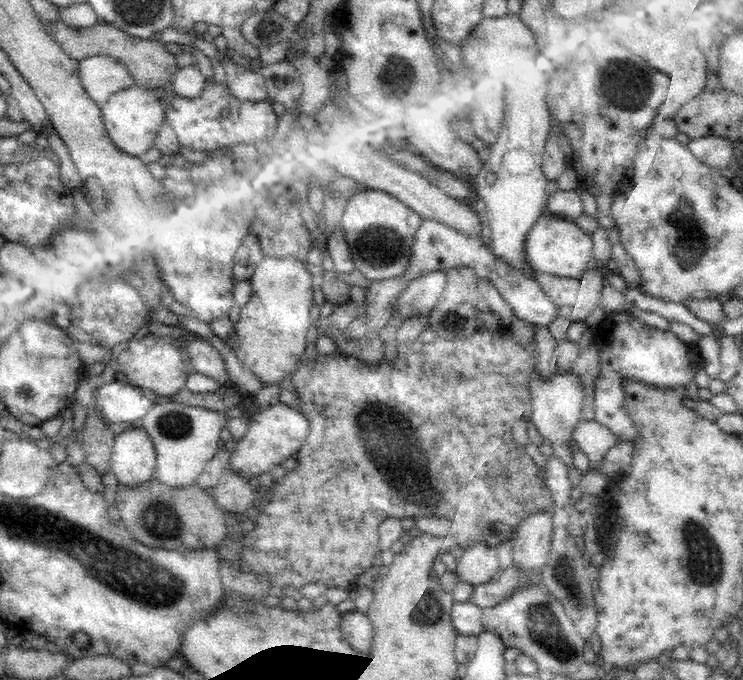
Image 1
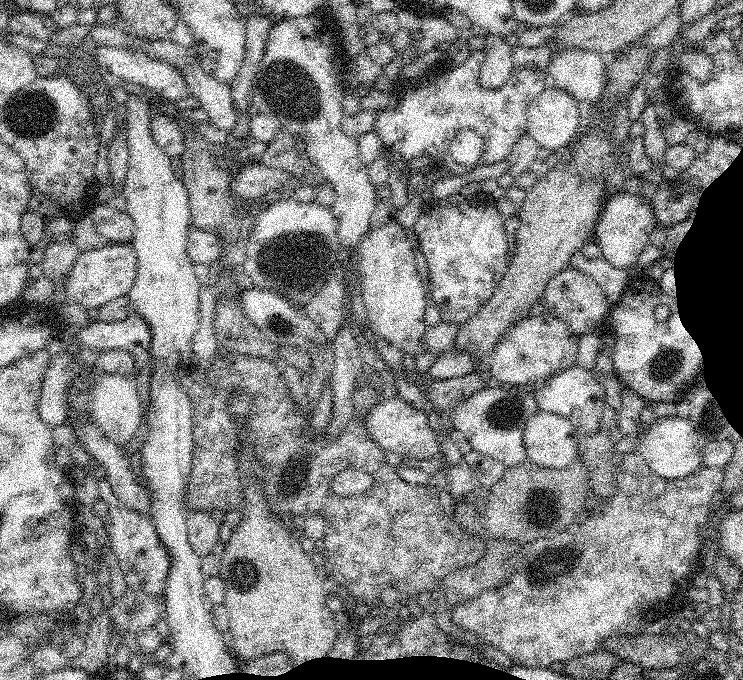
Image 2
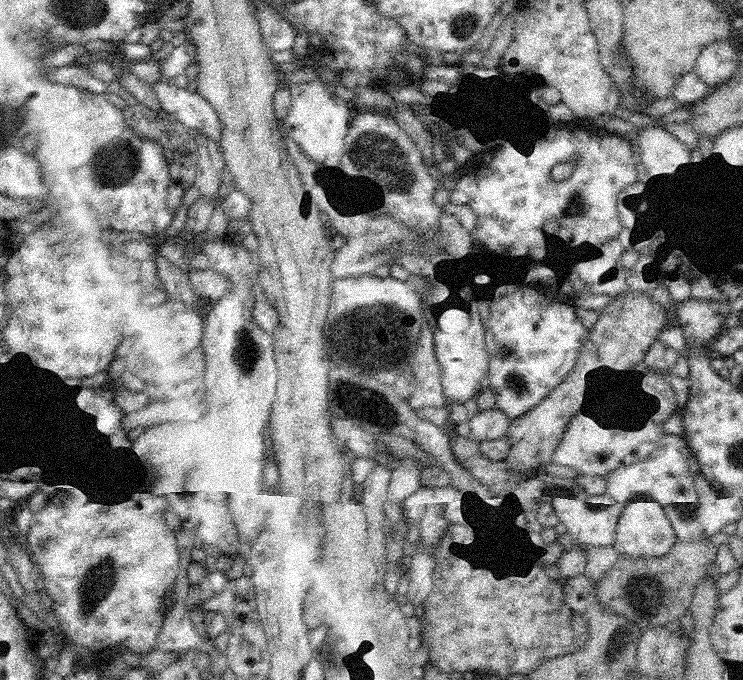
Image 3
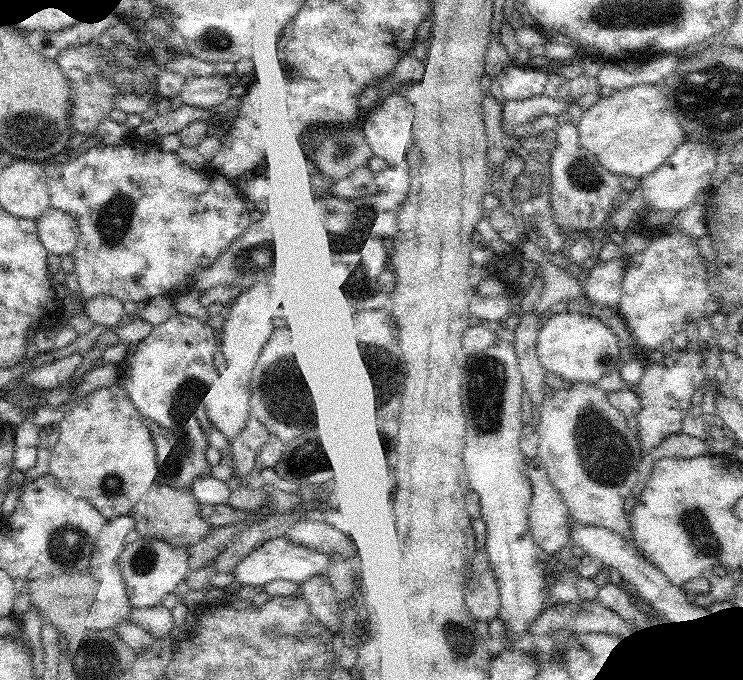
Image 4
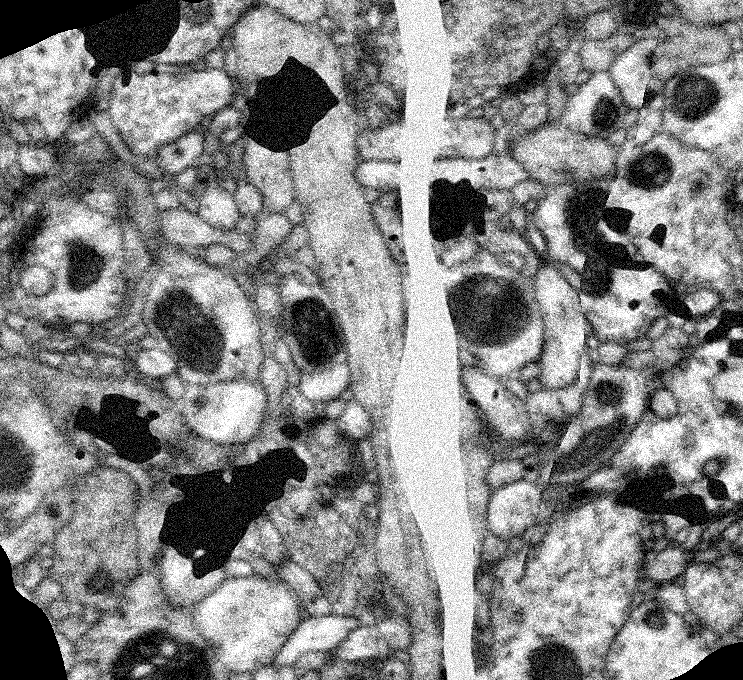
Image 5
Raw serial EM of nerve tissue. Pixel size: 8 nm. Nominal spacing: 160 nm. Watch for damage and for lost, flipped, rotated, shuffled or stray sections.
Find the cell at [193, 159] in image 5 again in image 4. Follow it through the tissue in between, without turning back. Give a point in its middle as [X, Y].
[584, 616]

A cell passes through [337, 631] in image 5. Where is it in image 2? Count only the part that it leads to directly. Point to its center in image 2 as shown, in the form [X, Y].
[129, 65]

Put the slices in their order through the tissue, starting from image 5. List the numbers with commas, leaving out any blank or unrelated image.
5, 4, 3, 2, 1

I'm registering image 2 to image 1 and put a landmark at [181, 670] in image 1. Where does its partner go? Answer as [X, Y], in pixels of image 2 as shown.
[526, 658]

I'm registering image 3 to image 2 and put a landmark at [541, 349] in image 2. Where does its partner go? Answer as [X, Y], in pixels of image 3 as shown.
[609, 435]

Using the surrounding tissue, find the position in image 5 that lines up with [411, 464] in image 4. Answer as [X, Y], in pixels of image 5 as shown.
[379, 254]

